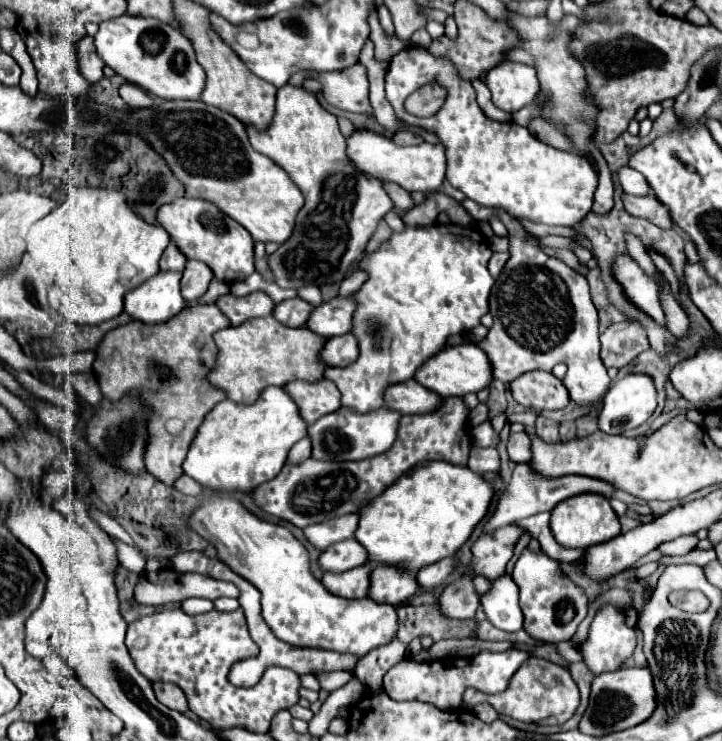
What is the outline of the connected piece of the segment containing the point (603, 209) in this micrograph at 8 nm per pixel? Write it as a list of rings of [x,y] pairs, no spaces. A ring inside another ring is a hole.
[[[588,143],[588,149],[590,149],[590,155],[592,155],[592,159],[596,161],[599,171],[598,187],[594,193],[594,201],[590,211],[604,214],[610,211],[614,205],[614,185],[611,178],[611,172],[608,163],[606,163],[604,157],[600,155],[598,147],[596,147],[594,143]]]

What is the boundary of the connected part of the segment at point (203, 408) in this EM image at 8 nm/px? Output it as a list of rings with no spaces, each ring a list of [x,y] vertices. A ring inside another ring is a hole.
[[[198,305],[184,309],[172,321],[160,325],[146,325],[140,321],[120,325],[106,333],[96,349],[94,375],[104,397],[116,403],[136,391],[138,399],[142,399],[148,407],[144,465],[146,471],[162,483],[172,485],[184,473],[182,463],[198,427],[202,425],[206,413],[226,399],[226,393],[208,381],[208,373],[216,367],[218,355],[214,333],[226,327],[230,327],[230,319],[216,305]],[[156,367],[168,367],[168,371],[172,371],[172,385],[164,385],[168,379],[156,377]]]

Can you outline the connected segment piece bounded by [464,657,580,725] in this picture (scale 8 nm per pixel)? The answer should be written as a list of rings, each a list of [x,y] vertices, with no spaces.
[[[532,657],[526,663],[522,663],[506,691],[492,695],[492,699],[480,695],[478,691],[466,691],[464,701],[472,707],[478,703],[490,703],[500,715],[508,715],[524,723],[542,723],[544,719],[548,719],[548,725],[562,725],[576,713],[580,705],[580,691],[566,669],[546,659]]]

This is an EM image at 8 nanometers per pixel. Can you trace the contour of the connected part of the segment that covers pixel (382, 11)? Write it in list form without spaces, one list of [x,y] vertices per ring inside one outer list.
[[[380,5],[380,7],[378,7],[378,19],[380,19],[380,25],[384,27],[384,31],[386,31],[388,35],[394,35],[392,17],[390,17],[390,11],[388,11],[384,5]]]

